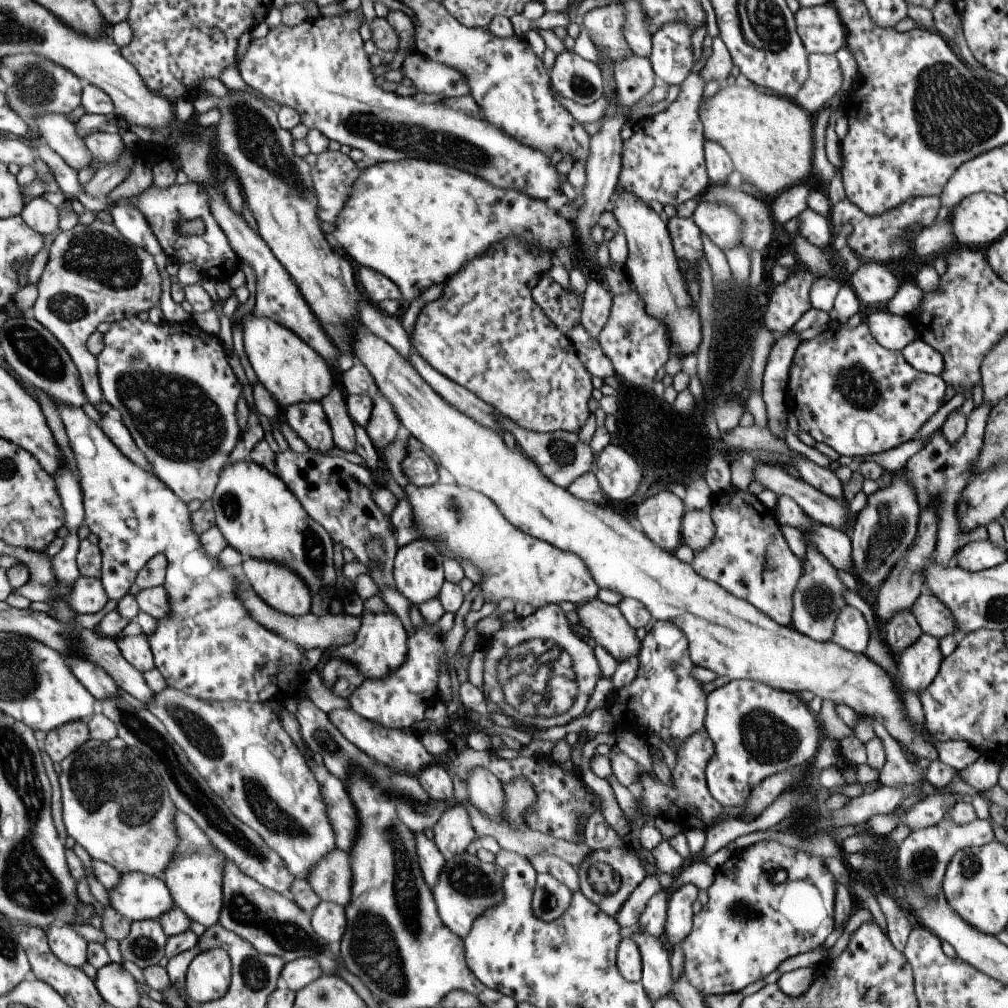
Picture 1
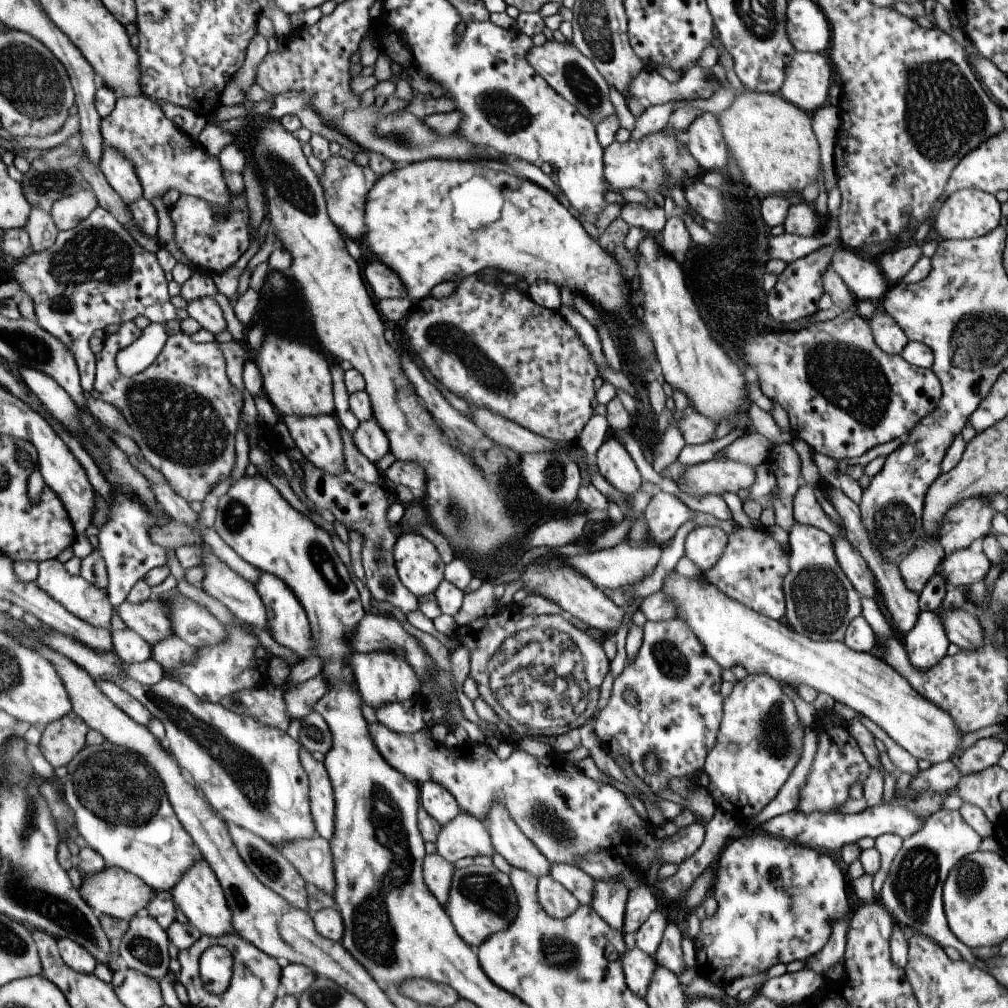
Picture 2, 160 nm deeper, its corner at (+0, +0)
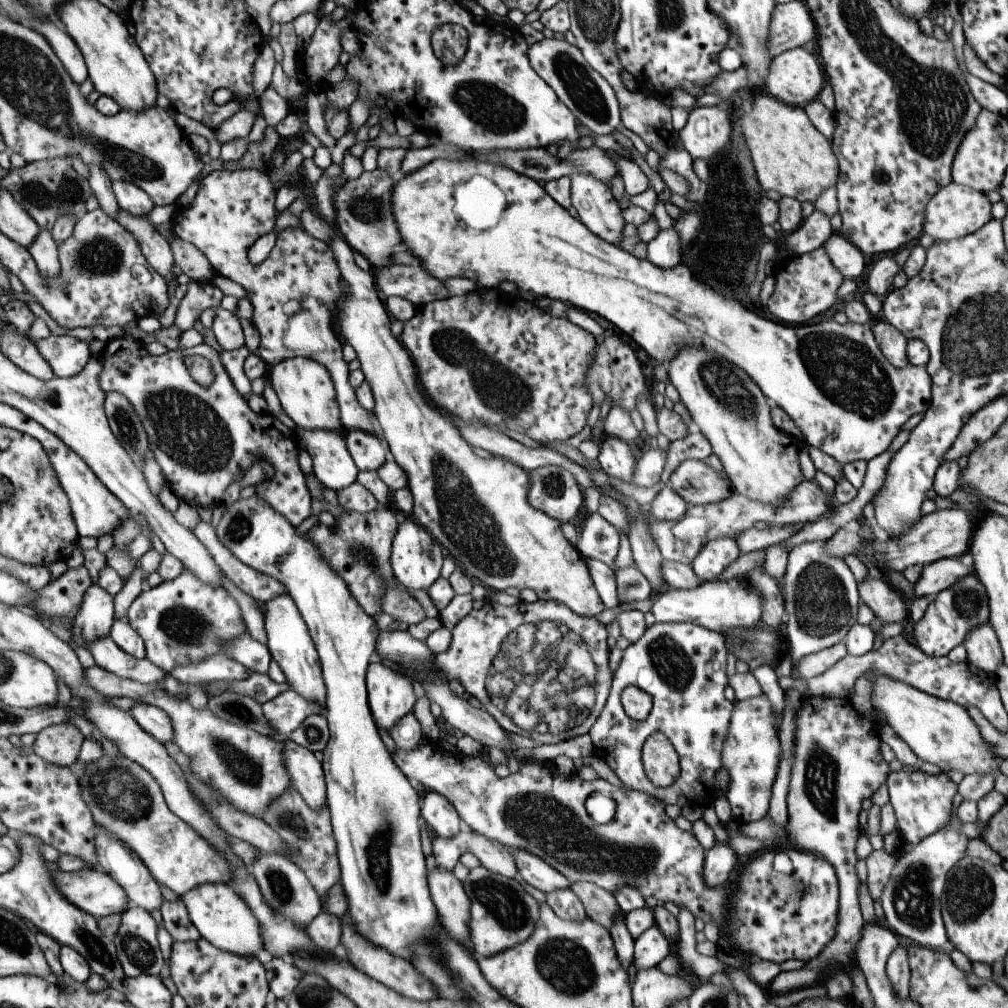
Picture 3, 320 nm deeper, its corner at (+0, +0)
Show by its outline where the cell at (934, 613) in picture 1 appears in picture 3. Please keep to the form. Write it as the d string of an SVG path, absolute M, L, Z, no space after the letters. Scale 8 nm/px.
M989 625L972 628L962 644L966 650L966 660L994 677L996 668L1002 664L1002 650L993 629Z

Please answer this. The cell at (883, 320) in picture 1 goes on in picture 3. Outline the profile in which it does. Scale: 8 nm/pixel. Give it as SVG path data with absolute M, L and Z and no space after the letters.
M876 317L871 332L881 354L893 368L902 369L911 365L906 357L906 338L889 322Z

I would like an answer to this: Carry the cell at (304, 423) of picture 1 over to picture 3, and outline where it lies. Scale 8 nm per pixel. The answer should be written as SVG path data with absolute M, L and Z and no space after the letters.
M295 427L290 432L297 442L304 442L312 462L312 474L326 489L337 492L356 482L358 470L347 452L343 433L337 431L304 431Z

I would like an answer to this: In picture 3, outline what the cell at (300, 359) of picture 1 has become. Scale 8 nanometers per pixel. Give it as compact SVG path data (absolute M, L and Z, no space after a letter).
M293 357L268 368L267 376L283 412L297 428L304 431L344 432L336 403L336 392L324 366L312 359Z

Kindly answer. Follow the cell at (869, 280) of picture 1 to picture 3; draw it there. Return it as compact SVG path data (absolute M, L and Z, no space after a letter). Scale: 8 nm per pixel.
M831 233L822 244L822 249L844 278L854 280L863 274L865 270L863 255L843 235Z

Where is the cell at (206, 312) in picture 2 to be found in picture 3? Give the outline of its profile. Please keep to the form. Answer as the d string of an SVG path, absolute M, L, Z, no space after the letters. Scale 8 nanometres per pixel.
M217 307L210 329L221 353L228 354L229 350L244 346L243 333L235 313Z

